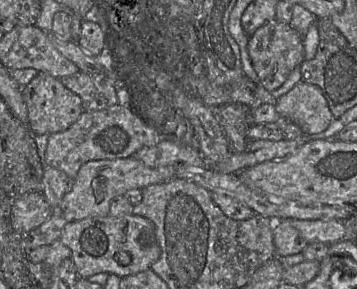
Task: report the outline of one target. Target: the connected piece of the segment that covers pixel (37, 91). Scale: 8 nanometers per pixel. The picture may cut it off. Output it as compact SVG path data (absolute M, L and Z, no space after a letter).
M39 72L22 87L22 95L27 106L28 127L33 135L63 132L75 123L83 112L81 98L49 73Z

